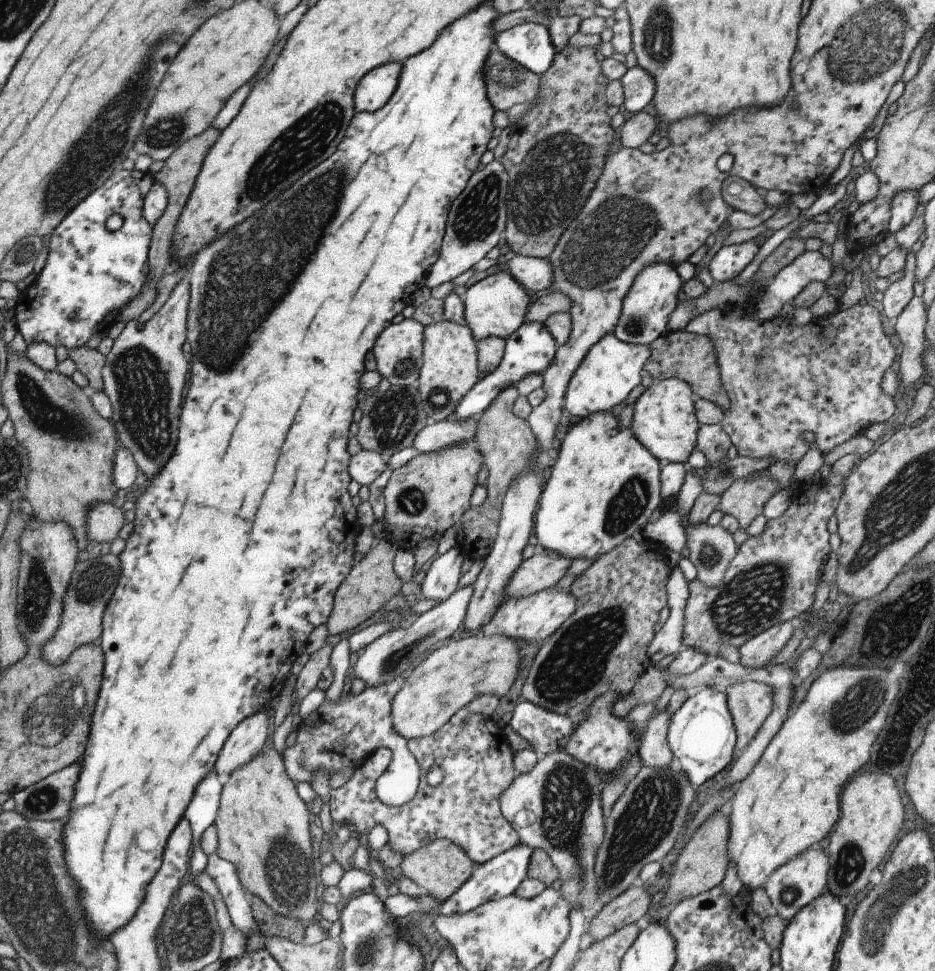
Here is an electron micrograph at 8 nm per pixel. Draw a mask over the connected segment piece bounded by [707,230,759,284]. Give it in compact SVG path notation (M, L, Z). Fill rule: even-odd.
M745 230L741 243L723 246L715 251L707 264L714 284L731 281L753 260L759 249L753 242L757 230Z

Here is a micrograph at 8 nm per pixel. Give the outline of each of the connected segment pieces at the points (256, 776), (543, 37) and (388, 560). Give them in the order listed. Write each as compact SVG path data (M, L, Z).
M273 747L265 753L259 753L255 758L252 758L245 766L236 768L230 775L227 783L222 786L220 792L220 799L218 804L217 818L213 824L216 828L216 837L218 838L216 846L216 854L219 858L225 859L234 866L237 880L249 897L257 897L261 899L274 913L282 917L295 918L302 923L309 923L317 917L319 909L319 877L313 874L311 863L311 841L309 836L309 824L307 823L308 808L302 801L302 798L296 790L296 783L294 783L288 776L282 763L282 758L277 754Z
M523 23L500 31L495 36L493 48L540 76L557 53L548 28L537 23Z
M384 539L365 553L359 562L353 563L349 574L333 593L332 611L324 624L328 634L341 634L355 628L357 624L360 625L367 618L371 618L377 610L400 597L407 586L394 573L392 562L395 553L395 546Z

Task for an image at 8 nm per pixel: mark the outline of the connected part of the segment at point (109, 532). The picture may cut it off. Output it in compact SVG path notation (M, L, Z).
M97 503L88 512L86 537L95 542L110 543L117 537L119 528L125 524L123 509L111 503Z

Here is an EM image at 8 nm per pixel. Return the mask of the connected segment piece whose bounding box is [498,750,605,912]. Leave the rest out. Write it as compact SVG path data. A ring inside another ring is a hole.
M561 751L550 752L544 757L541 757L537 760L536 764L525 773L517 773L511 784L508 784L505 787L505 790L499 795L498 805L500 808L501 816L504 817L510 825L512 825L513 830L517 832L519 836L519 843L524 845L529 845L532 849L541 849L543 852L547 853L547 856L551 859L553 866L557 869L558 878L562 880L560 886L561 894L565 897L565 900L568 902L568 905L580 904L582 911L590 909L592 904L596 901L596 886L594 883L594 858L596 850L598 849L598 844L601 842L603 833L604 833L604 814L602 813L602 808L600 805L600 794L601 794L601 784L598 777L598 774L591 768L586 767L580 760L569 756L567 753Z

